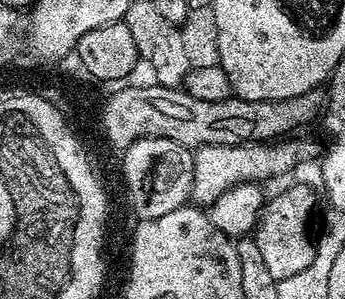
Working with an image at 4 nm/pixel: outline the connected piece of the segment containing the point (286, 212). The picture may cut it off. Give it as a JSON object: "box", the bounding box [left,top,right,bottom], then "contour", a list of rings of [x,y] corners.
{"box":[252,183,315,280],"contour":[[[293,183],[283,193],[278,193],[274,198],[267,200],[257,219],[257,225],[252,230],[252,239],[256,247],[260,247],[260,255],[264,258],[265,265],[272,279],[286,280],[292,275],[299,275],[314,259],[315,238],[310,238],[310,216],[314,213],[314,193],[309,184]]]}

